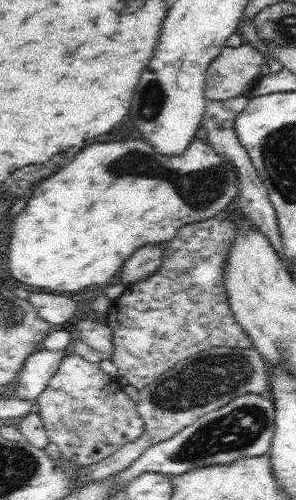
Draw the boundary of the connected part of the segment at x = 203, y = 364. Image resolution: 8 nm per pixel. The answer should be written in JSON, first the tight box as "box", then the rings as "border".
{"box":[74,347,270,484],"border":[[[209,347],[178,361],[156,378],[145,389],[138,391],[139,402],[136,408],[145,422],[145,429],[139,439],[121,446],[113,455],[93,465],[77,466],[74,473],[80,481],[89,484],[110,479],[137,461],[151,445],[173,437],[173,434],[179,433],[204,414],[211,413],[246,393],[263,393],[268,389],[270,379],[268,367],[255,347]]]}

